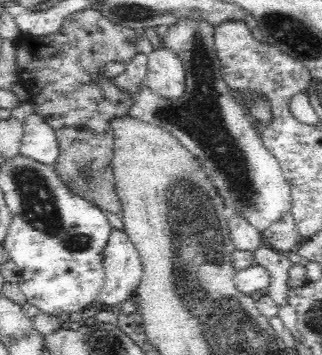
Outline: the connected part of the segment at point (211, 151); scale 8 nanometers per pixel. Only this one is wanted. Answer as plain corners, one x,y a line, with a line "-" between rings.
180,20
169,27
167,36
162,40
165,46
176,56
180,57
185,68
185,90
180,100
164,100
162,96
154,94
143,80
134,93
132,106
128,109
127,117
140,120
150,125
156,125
167,130
180,141
188,152
204,163
204,169
209,174
213,185
224,199
228,211
238,212
253,228
263,233
273,222
276,222
285,212
291,210
291,194
284,180
277,160
262,144
261,136
253,130
251,122
245,117
241,106
231,95
231,88
222,76
220,61
214,46
214,28
205,22
195,20

